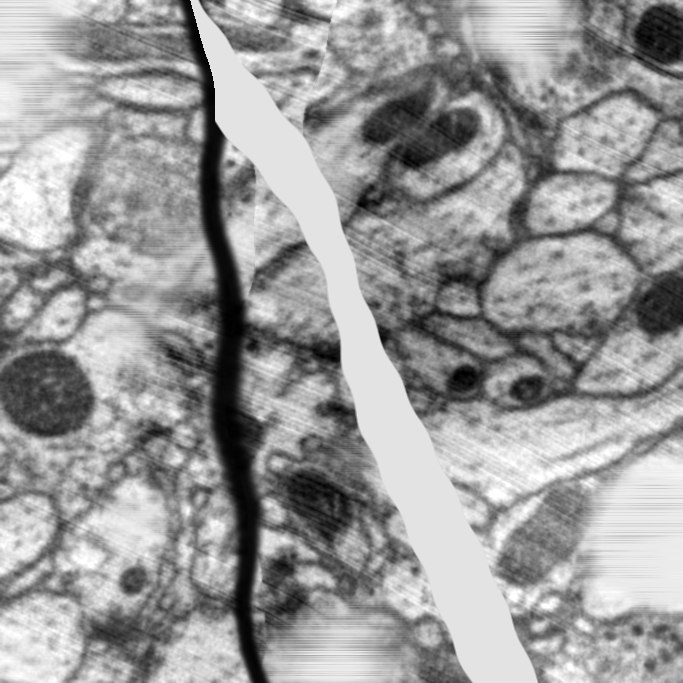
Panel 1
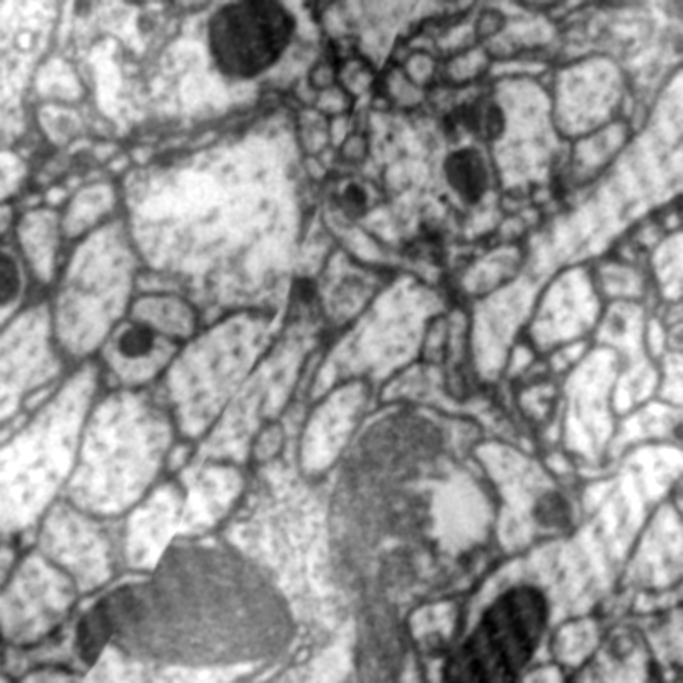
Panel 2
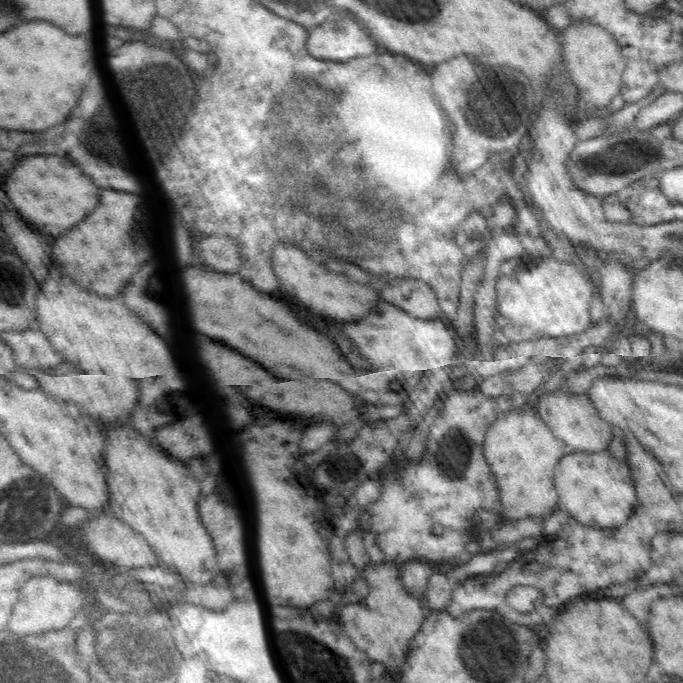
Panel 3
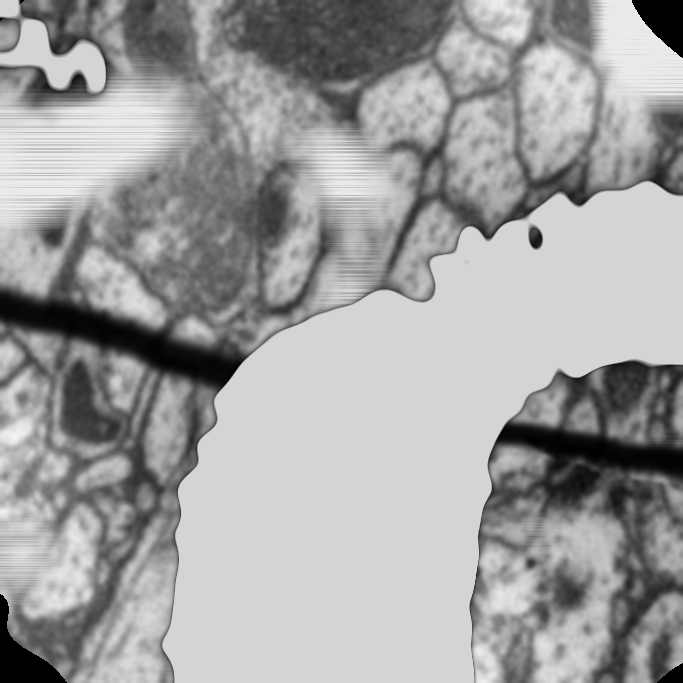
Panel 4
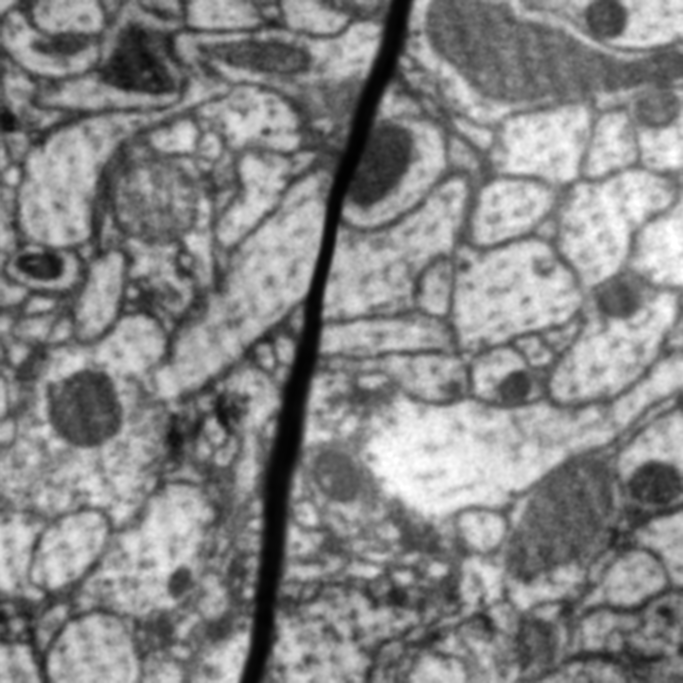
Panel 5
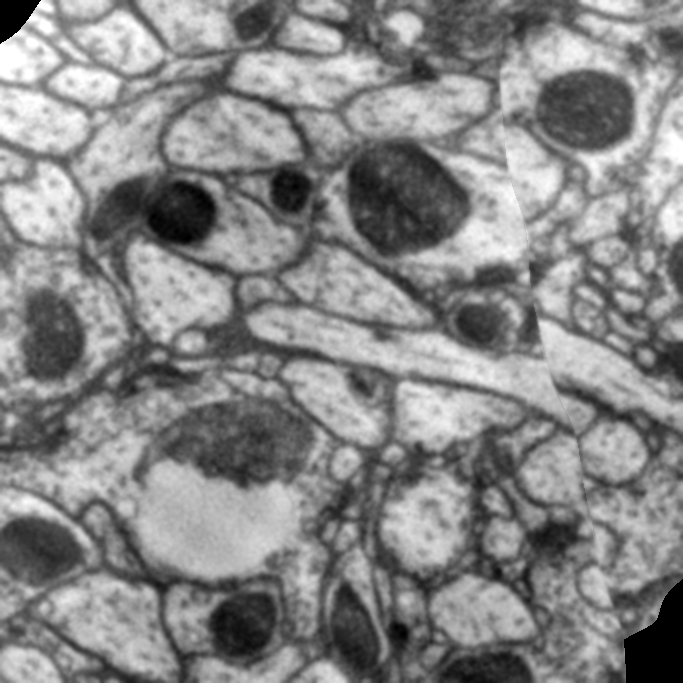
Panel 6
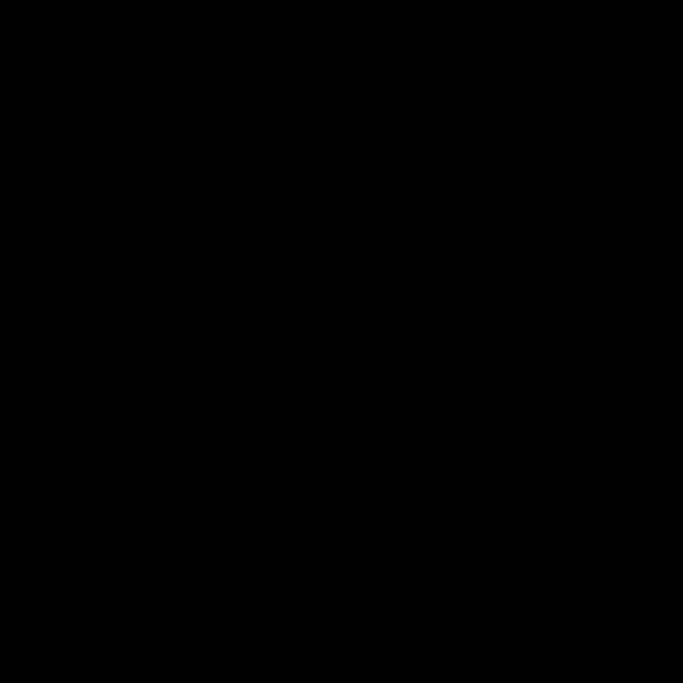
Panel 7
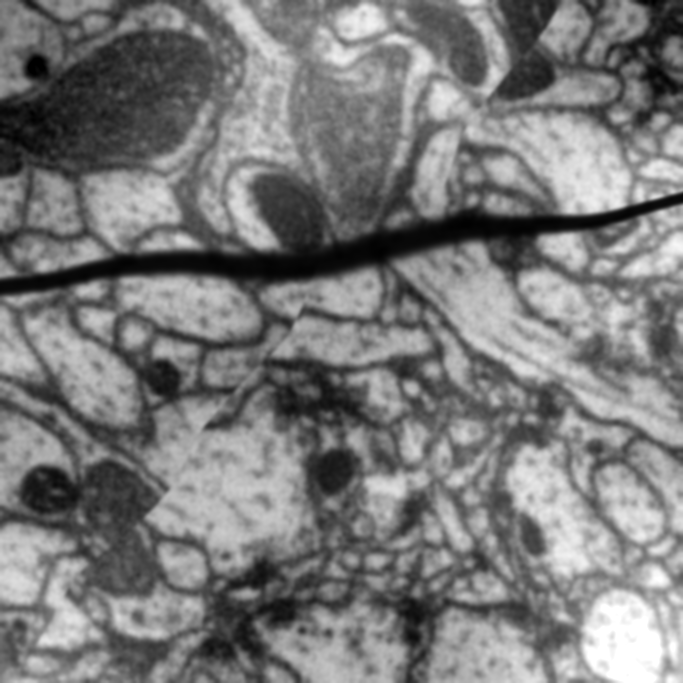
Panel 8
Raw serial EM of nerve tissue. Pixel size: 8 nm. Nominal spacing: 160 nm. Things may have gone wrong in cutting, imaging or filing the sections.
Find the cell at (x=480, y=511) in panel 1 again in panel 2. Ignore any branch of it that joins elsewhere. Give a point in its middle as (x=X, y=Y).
(x=93, y=204)

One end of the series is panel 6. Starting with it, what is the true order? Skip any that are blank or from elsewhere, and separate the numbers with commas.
6, 3, 2, 4, 8, 5, 1

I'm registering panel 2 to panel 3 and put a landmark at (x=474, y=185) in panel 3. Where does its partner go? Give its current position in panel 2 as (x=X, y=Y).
(x=514, y=442)

